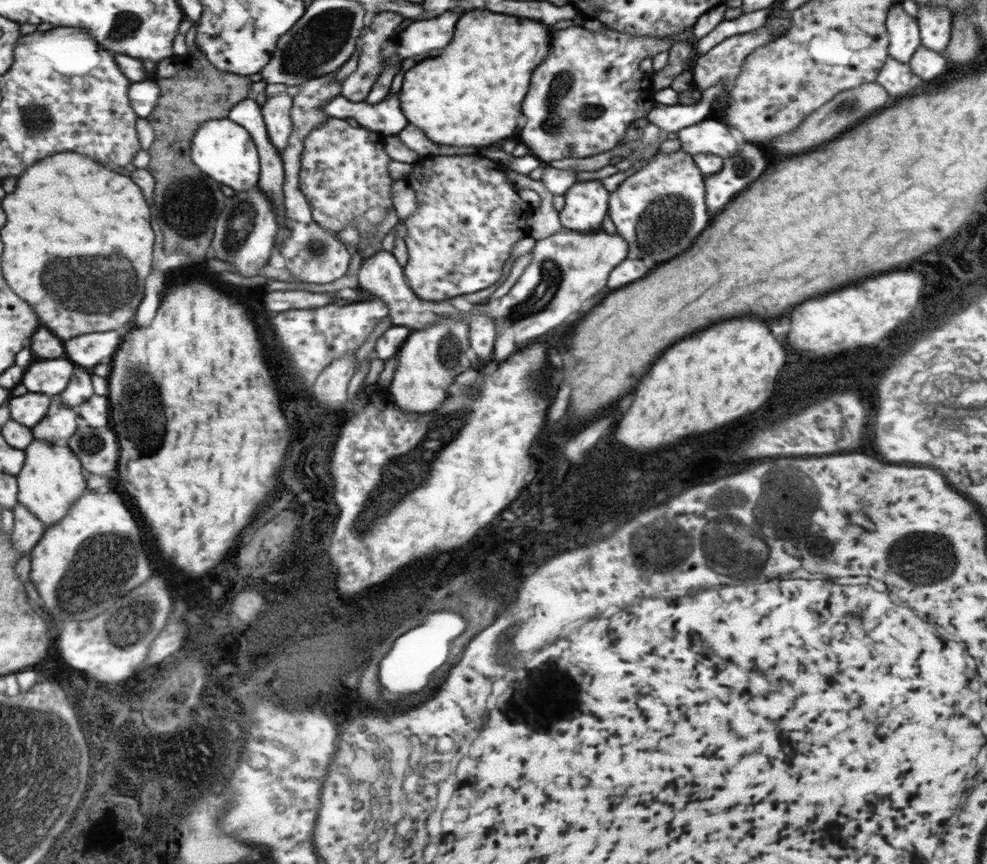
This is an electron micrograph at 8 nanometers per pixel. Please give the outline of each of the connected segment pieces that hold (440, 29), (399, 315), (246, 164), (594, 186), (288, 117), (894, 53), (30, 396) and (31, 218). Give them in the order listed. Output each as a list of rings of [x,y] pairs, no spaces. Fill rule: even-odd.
[[[446,11],[431,19],[414,21],[402,32],[398,32],[396,38],[388,38],[382,47],[382,58],[384,58],[382,71],[376,75],[376,79],[386,70],[388,60],[392,56],[402,60],[402,70],[406,58],[428,54],[434,48],[446,48],[446,44],[454,34],[456,20],[458,20],[456,12]]]
[[[379,249],[376,254],[364,260],[363,267],[360,270],[360,278],[358,279],[359,288],[364,292],[373,292],[374,296],[382,298],[386,302],[386,306],[389,307],[390,323],[393,326],[406,326],[411,330],[421,329],[427,325],[434,324],[434,322],[442,322],[442,318],[448,318],[448,320],[463,321],[466,324],[470,324],[470,313],[473,307],[456,306],[450,308],[444,316],[444,312],[436,314],[436,304],[434,302],[428,302],[428,300],[420,300],[414,290],[404,283],[403,266],[397,261],[397,258],[392,252]]]
[[[213,119],[203,124],[193,143],[193,159],[203,172],[236,192],[261,186],[263,167],[257,142],[246,126],[233,119]]]
[[[598,179],[574,183],[565,192],[564,208],[558,213],[563,228],[580,234],[602,230],[610,193]]]
[[[284,92],[268,99],[263,106],[263,114],[267,123],[272,143],[284,155],[294,135],[295,121],[293,118],[294,98]]]
[[[895,3],[886,21],[889,31],[889,56],[904,64],[910,62],[921,46],[920,24],[908,16],[900,3]]]
[[[31,391],[22,397],[12,397],[12,418],[28,428],[34,428],[48,416],[52,402],[52,395]]]
[[[56,154],[54,158],[38,162],[26,178],[20,178],[18,190],[8,194],[1,203],[10,218],[10,222],[1,229],[6,246],[5,277],[12,288],[36,308],[45,328],[55,331],[66,341],[82,334],[110,332],[133,324],[130,320],[136,320],[136,312],[146,296],[148,278],[153,274],[156,248],[156,232],[152,226],[154,212],[142,186],[138,186],[130,176],[108,170],[104,164],[86,154]],[[78,294],[98,298],[102,310],[112,314],[86,314],[90,304],[78,300]]]

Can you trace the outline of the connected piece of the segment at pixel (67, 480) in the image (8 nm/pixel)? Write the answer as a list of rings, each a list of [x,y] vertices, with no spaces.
[[[35,440],[27,448],[27,463],[19,476],[19,482],[19,502],[22,502],[30,512],[34,512],[48,528],[66,518],[72,506],[88,490],[88,480],[84,476],[81,458],[71,446],[48,440]]]

